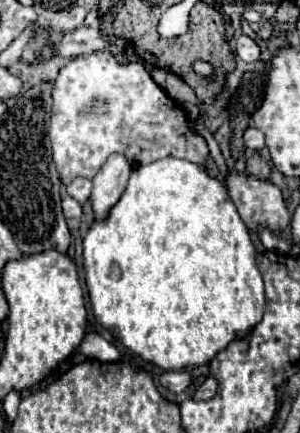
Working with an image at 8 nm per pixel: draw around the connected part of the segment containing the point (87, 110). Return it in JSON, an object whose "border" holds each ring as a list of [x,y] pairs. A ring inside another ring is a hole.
{"border":[[[109,51],[79,55],[59,71],[53,81],[49,137],[63,185],[75,177],[93,179],[111,153],[123,153],[133,167],[173,155],[205,169],[209,159],[207,141],[187,119],[185,109],[153,81],[143,63],[117,63]],[[85,143],[89,151],[83,151]],[[105,143],[115,143],[115,151],[97,151]]]}

